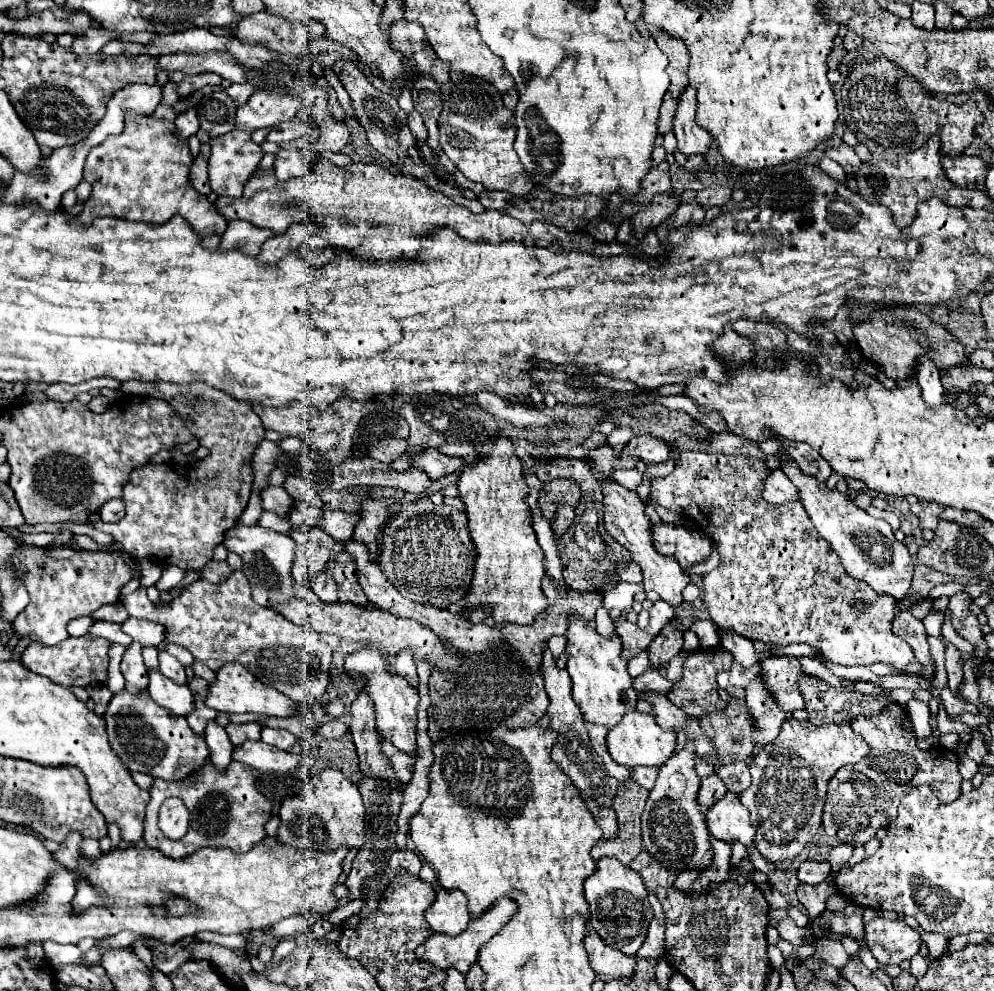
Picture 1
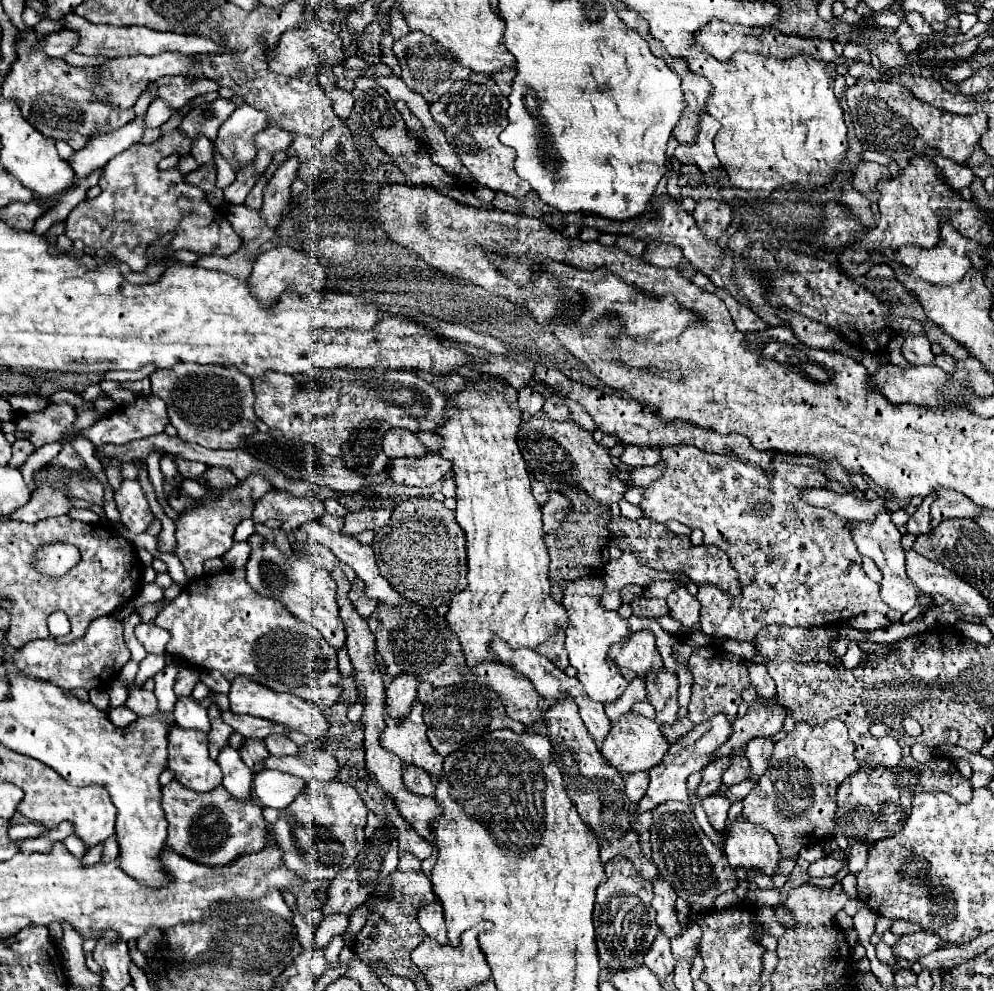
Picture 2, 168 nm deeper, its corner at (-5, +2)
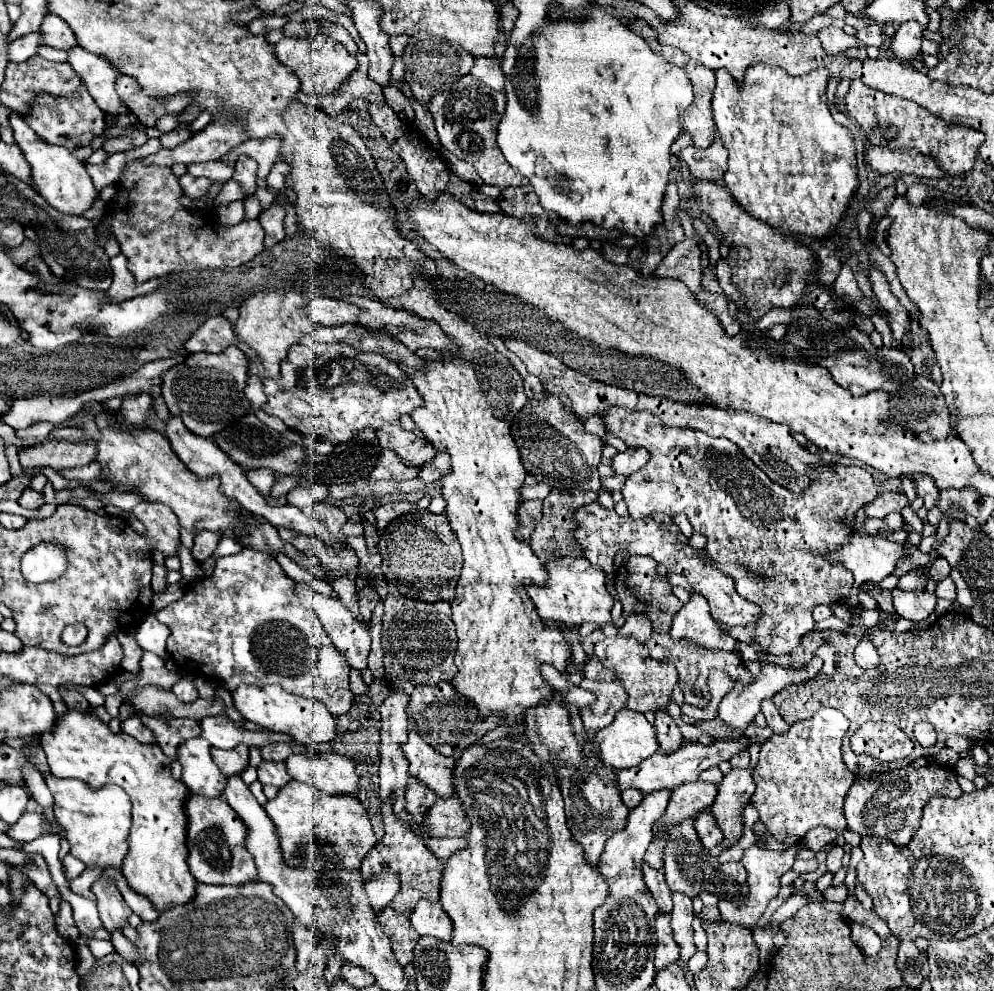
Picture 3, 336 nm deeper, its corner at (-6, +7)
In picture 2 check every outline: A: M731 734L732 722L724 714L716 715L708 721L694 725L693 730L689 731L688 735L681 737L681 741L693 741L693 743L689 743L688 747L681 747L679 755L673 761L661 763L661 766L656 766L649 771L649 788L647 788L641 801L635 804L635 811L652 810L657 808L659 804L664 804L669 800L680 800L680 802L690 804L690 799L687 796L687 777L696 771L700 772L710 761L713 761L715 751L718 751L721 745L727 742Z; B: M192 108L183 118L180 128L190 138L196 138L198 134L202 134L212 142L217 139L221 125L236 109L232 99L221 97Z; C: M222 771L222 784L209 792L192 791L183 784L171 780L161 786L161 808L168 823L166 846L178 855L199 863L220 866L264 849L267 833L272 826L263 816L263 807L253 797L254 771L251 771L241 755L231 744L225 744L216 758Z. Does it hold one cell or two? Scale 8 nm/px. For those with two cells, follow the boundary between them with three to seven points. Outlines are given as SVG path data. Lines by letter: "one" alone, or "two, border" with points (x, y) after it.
A: one
B: one
C: two, border (222, 784), (234, 798), (244, 799), (252, 797)

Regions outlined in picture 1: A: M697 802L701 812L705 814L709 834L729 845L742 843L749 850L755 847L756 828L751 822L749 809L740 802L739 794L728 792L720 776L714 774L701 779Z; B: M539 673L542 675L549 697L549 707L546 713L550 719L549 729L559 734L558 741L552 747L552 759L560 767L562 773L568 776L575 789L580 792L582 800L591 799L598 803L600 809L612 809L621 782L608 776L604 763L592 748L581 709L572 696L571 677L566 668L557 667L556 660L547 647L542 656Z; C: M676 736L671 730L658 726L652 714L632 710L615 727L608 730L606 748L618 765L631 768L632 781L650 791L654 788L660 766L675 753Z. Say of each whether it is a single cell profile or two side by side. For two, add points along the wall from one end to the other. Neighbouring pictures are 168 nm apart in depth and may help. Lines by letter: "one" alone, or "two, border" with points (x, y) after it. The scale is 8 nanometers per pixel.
A: two, border (727, 791), (716, 801), (704, 813)
B: one
C: two, border (631, 768), (639, 765), (655, 766), (658, 768)

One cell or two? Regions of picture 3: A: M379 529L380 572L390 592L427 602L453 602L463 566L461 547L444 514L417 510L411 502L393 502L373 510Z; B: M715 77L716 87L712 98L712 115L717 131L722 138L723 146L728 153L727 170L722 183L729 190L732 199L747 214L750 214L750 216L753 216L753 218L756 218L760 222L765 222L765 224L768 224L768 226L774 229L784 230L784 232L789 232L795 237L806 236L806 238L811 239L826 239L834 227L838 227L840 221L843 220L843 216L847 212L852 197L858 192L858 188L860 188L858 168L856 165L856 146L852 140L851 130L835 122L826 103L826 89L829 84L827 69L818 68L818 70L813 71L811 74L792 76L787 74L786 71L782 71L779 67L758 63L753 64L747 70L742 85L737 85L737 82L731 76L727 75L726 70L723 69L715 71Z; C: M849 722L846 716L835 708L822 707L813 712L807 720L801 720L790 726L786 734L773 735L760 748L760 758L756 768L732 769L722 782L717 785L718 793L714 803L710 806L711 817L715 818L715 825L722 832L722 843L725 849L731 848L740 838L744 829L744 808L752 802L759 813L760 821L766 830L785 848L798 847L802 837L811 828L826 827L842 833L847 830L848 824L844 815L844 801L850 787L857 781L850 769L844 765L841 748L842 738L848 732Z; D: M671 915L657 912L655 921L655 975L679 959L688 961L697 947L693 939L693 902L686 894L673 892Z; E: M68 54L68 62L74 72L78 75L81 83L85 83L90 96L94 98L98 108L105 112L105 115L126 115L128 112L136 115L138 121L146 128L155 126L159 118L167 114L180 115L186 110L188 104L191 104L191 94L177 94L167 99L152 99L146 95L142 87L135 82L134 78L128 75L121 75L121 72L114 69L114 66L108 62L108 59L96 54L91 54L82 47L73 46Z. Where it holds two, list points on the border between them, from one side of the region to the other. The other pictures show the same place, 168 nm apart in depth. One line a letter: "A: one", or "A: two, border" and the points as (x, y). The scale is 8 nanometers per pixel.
A: two, border (417, 510), (399, 515), (380, 530)
B: one
C: two, border (753, 769), (752, 776), (755, 789), (751, 795), (751, 801)
D: two, border (671, 915), (669, 924), (673, 939), (678, 946), (680, 958)
E: two, border (121, 76), (114, 81), (114, 88), (119, 99), (129, 111)

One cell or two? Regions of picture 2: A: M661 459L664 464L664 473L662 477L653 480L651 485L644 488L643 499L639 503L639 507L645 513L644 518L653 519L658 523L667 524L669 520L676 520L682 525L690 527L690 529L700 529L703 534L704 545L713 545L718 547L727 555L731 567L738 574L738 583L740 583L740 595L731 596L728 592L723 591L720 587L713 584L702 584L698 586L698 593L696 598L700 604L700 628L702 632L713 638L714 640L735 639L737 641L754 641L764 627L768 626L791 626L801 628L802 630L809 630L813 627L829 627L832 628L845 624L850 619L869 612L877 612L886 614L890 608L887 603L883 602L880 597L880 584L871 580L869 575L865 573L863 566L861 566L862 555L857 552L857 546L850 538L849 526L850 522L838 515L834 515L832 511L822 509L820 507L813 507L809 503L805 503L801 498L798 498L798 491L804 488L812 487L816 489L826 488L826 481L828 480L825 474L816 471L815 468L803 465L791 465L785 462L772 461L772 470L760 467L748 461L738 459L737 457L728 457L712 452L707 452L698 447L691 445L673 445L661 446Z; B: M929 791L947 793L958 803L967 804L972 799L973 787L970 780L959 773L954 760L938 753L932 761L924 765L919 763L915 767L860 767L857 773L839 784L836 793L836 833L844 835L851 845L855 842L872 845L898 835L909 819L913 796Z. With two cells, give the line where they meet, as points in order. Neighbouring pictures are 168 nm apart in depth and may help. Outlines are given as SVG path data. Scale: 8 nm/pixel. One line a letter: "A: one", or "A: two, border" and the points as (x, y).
A: one
B: one

